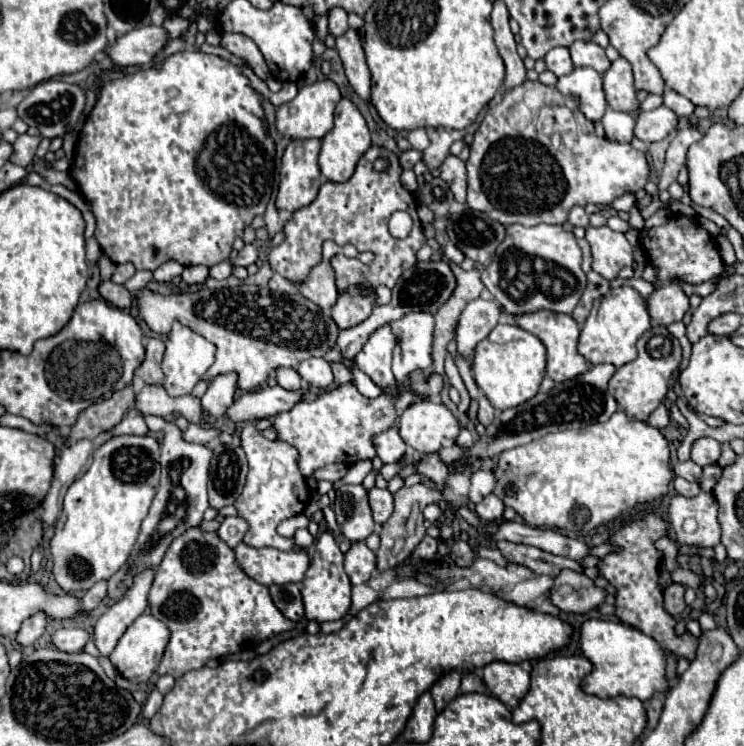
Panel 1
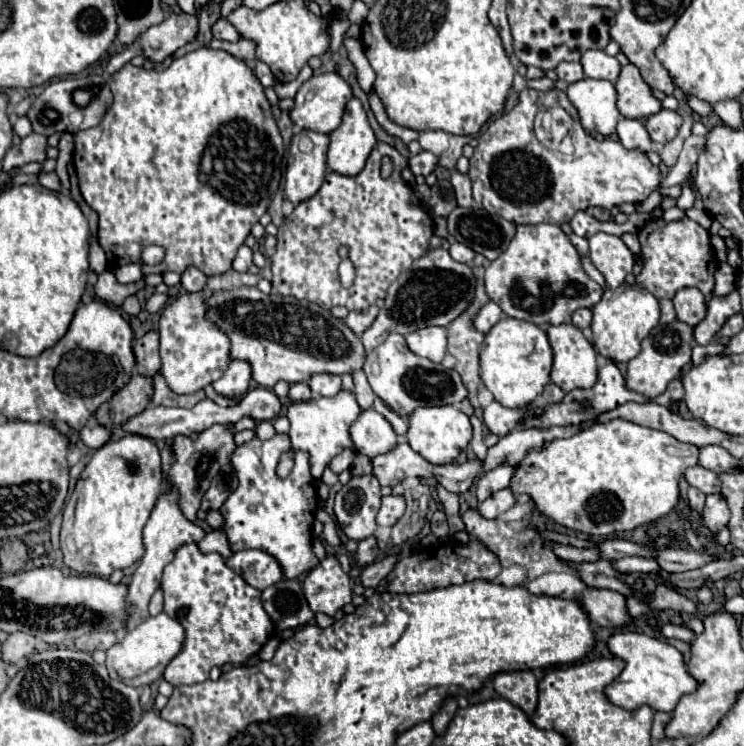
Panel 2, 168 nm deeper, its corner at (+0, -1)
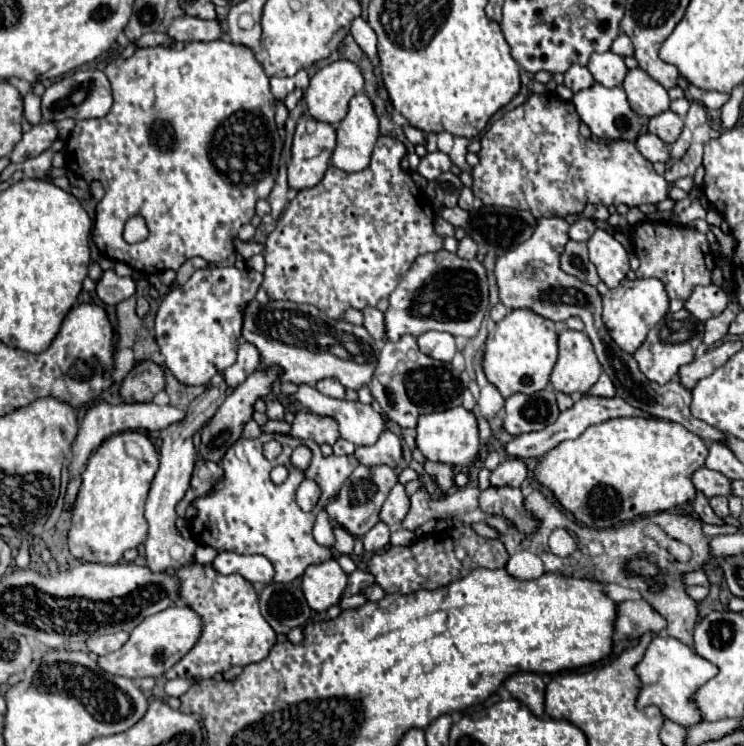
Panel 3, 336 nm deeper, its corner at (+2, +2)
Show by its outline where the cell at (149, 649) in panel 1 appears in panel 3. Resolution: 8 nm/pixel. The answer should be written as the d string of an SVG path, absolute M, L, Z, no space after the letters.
M170 606L168 610L162 610L160 614L144 618L140 626L134 628L128 642L106 656L98 658L98 666L114 676L126 676L126 678L142 678L142 676L162 676L168 672L192 646L198 642L202 630L202 618L188 606Z

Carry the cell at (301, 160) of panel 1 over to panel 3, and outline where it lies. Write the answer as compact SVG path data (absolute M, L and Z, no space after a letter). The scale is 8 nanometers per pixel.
M304 114L296 126L292 160L288 164L288 184L294 190L316 186L330 162L336 146L336 130L328 122L316 122L316 132L306 132L306 122L312 116Z

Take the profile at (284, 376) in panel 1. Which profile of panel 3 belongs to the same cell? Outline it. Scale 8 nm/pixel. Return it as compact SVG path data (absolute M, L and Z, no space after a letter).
M302 384L296 400L318 416L330 416L338 422L340 436L356 446L370 446L384 432L384 418L368 404L336 400L320 394L316 388Z

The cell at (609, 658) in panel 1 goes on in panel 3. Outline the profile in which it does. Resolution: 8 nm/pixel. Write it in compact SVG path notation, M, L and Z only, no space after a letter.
M656 636L650 642L642 662L636 666L636 672L644 686L638 696L638 702L636 702L638 708L646 708L646 706L654 704L662 710L662 714L668 720L672 720L680 726L694 726L694 724L702 722L702 714L694 702L694 694L700 686L704 686L710 678L714 678L718 674L718 670L716 670L716 666L712 666L712 662L700 658L690 646L682 644L676 638Z

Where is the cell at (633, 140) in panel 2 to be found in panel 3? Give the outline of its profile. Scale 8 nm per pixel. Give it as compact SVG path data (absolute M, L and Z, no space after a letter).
M650 132L638 136L636 148L650 162L668 162L670 160L670 148L668 148L668 144L662 142L658 136L654 136Z

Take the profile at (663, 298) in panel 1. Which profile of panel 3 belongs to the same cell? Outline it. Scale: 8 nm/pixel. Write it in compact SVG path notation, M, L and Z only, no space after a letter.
M716 284L696 286L692 296L684 302L684 308L702 322L706 322L716 314L722 314L726 306L728 306L728 294Z

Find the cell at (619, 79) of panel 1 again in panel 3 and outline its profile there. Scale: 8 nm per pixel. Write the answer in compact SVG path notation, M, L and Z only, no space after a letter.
M642 68L630 70L622 88L628 94L632 110L644 118L658 116L670 108L670 98L664 86L652 80Z

